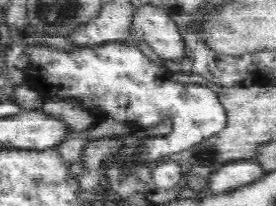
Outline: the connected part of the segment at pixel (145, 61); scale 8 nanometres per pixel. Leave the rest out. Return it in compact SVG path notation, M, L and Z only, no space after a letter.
M111 42L108 44L99 44L92 47L76 48L69 52L53 49L44 45L31 47L28 57L30 63L26 69L25 81L32 89L45 99L46 96L68 96L72 101L78 103L87 103L93 101L102 107L102 113L97 118L96 124L104 118L116 118L118 120L129 120L134 122L135 126L151 127L161 123L165 117L172 119L172 131L157 137L149 138L147 141L141 142L139 150L142 151L142 159L147 160L164 160L171 153L177 153L183 149L187 149L199 141L203 141L205 137L217 133L226 125L225 108L221 105L217 95L211 91L209 87L197 85L183 80L175 80L171 78L170 71L163 66L159 66L151 59L147 58L137 45L129 43Z

